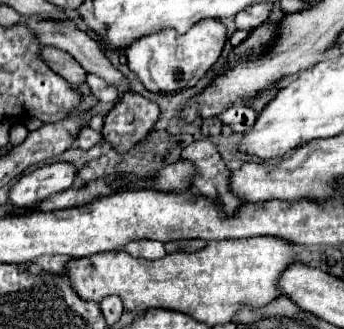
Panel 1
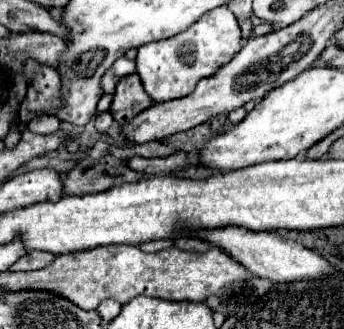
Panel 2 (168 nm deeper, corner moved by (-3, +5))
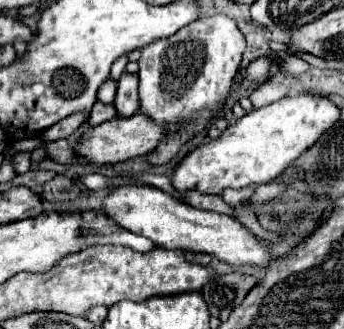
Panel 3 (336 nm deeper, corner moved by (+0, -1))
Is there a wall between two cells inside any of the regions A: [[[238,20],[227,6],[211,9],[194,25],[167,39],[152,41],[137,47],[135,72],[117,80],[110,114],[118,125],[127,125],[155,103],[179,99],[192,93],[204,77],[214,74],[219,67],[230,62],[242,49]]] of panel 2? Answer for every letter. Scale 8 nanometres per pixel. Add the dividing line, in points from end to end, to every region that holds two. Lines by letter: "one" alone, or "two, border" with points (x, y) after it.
A: two, border (135, 71), (143, 88), (155, 101)

